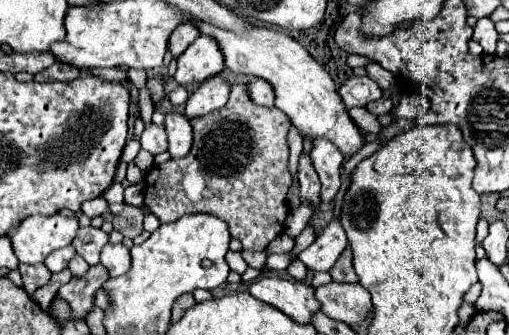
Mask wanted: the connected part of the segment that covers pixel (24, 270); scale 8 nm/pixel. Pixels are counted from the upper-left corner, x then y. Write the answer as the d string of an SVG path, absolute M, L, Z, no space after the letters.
M38 263L38 265L20 265L18 269L22 273L24 289L28 293L34 293L38 287L42 287L44 283L48 283L50 277L52 277L50 269L44 263Z

